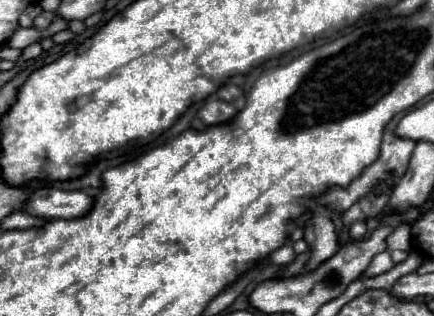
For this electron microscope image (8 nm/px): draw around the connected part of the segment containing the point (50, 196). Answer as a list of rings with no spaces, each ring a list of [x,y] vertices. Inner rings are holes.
[[[39,188],[33,192],[25,210],[33,216],[45,220],[53,218],[81,218],[89,214],[93,206],[93,196],[81,190],[57,190],[57,188]]]

